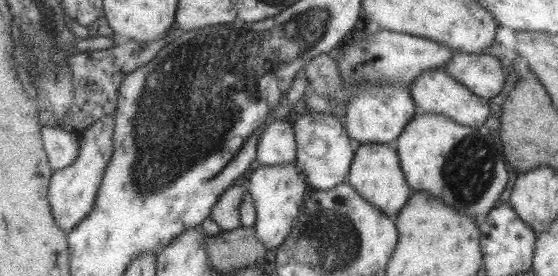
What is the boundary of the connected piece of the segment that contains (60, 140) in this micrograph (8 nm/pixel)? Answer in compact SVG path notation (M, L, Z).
M42 125L40 136L49 168L53 171L70 166L78 156L78 134Z

